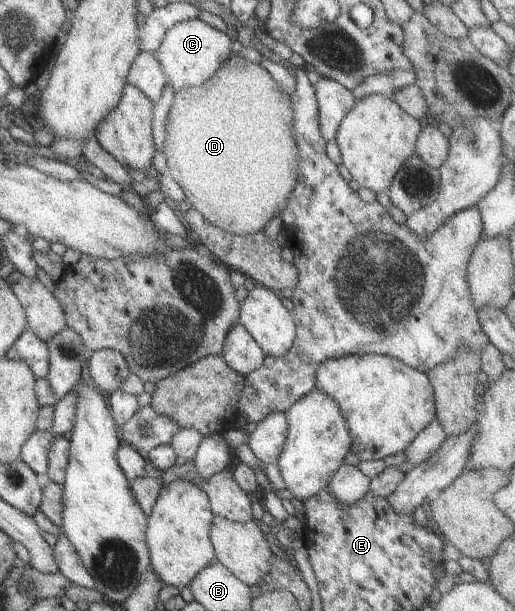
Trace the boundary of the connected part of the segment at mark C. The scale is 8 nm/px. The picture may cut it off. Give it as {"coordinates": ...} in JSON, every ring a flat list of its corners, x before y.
{"coordinates":[[187,19,177,24,174,24,163,35,161,42,157,45,157,48,153,51,154,57,158,60,158,65,161,70,166,74,166,85,171,85,174,90,181,87,197,86,204,80,207,80,220,66,222,62,225,62,233,52,231,51,232,40,229,37,211,27,200,19]]}

